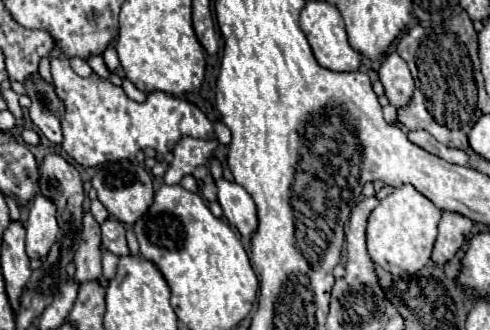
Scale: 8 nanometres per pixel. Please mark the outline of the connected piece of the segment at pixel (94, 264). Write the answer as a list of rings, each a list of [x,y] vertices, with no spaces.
[[[90,212],[84,214],[84,232],[80,248],[74,254],[76,272],[72,276],[74,282],[82,284],[88,280],[96,280],[102,274],[100,262],[100,224],[94,220]]]

